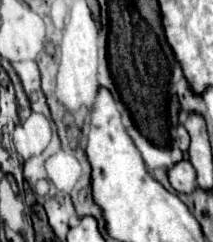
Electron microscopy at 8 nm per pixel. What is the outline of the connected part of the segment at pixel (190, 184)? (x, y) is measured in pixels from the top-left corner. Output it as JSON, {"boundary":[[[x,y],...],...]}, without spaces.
{"boundary":[[[188,159],[174,163],[174,167],[168,171],[168,179],[178,193],[192,193],[196,187],[196,171]]]}

